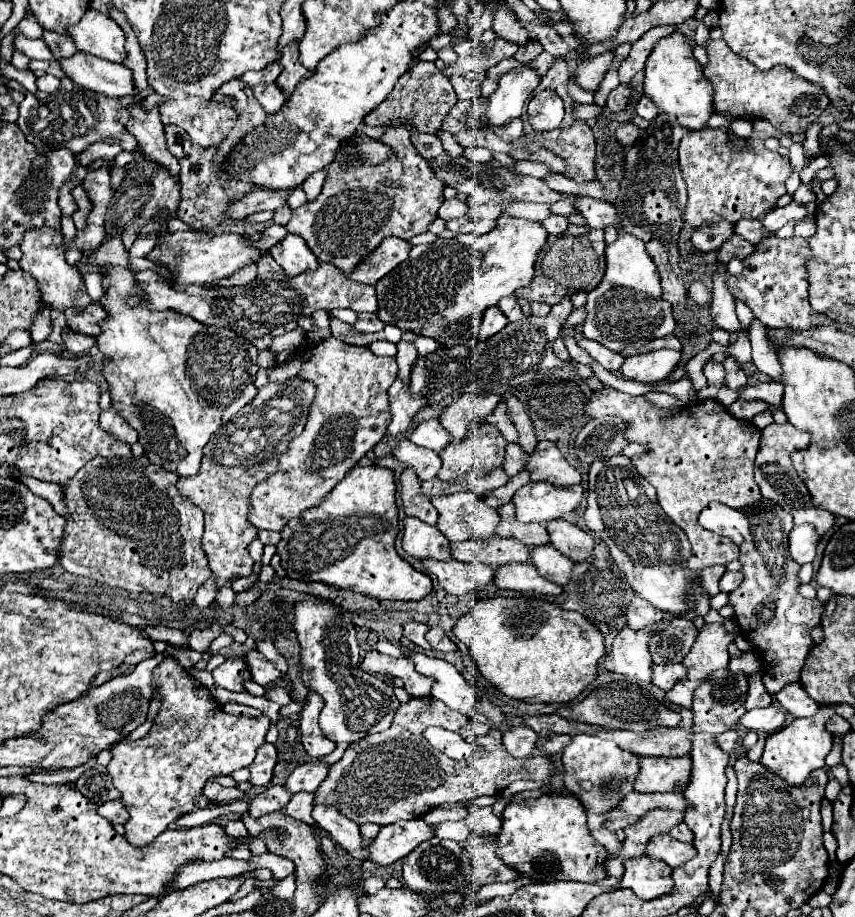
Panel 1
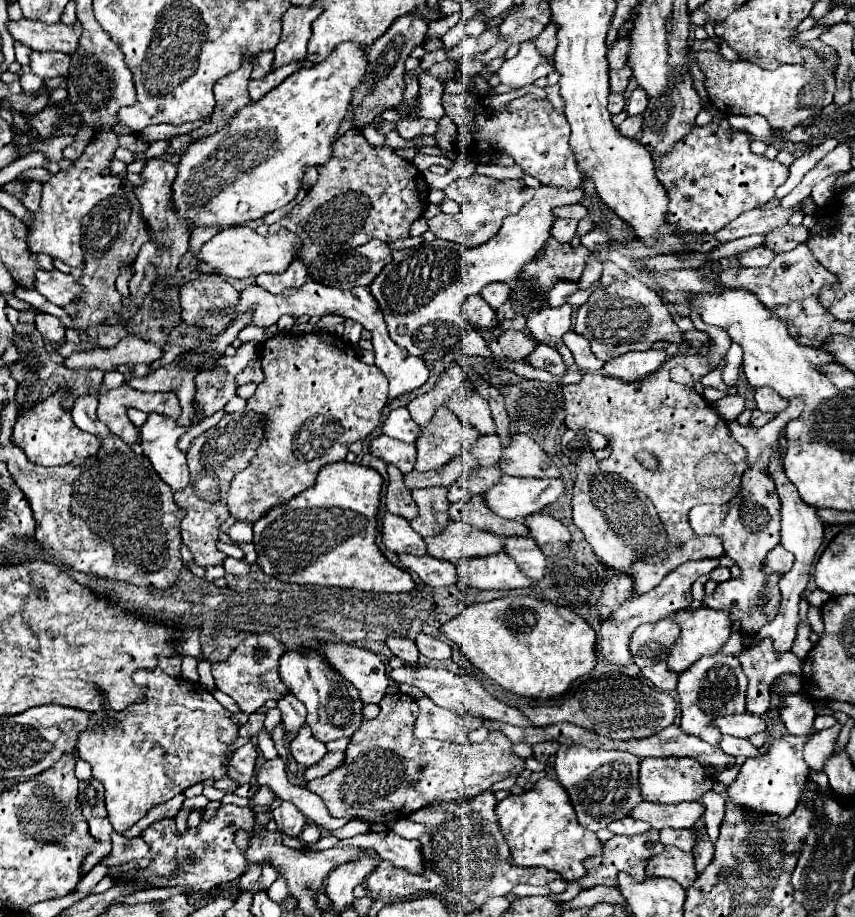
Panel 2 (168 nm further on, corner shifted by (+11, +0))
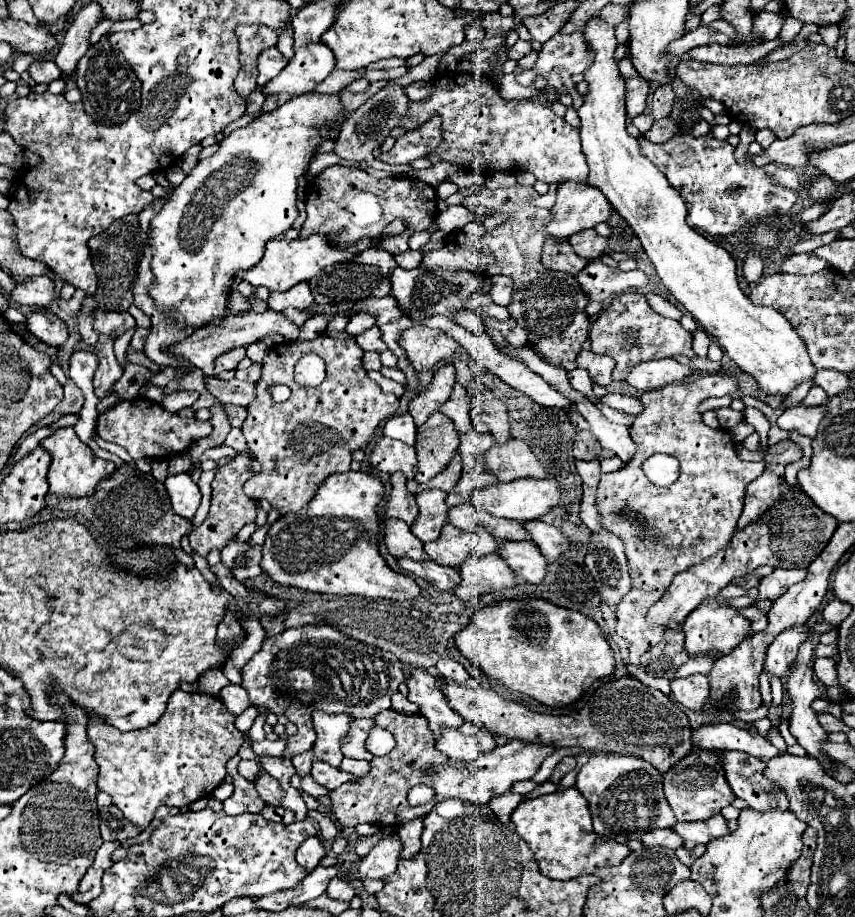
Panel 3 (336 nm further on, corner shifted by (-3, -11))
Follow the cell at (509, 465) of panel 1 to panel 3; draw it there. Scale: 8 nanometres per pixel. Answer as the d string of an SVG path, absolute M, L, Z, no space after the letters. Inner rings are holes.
M467 431L467 433L459 433L459 453L463 457L463 469L471 469L481 461L483 451L487 451L489 447L495 445L493 435L489 433L479 433L479 431Z

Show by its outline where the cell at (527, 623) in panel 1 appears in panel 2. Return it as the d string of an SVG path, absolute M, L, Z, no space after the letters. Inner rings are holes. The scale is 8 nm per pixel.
M505 596L471 604L441 626L469 662L509 692L527 698L559 698L577 678L595 666L595 632L575 612L535 600L531 596Z

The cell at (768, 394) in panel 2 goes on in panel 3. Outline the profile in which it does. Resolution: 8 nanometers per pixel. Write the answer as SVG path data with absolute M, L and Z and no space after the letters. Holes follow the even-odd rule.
M825 405L793 407L793 409L785 409L785 413L777 419L777 425L785 431L797 431L799 435L813 439L817 435L817 427L825 413L827 413Z

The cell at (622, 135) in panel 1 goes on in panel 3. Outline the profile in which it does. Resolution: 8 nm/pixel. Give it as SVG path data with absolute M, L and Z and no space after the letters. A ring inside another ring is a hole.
M665 117L665 119L659 119L655 121L655 125L651 127L649 133L645 133L645 137L653 143L663 143L663 141L669 141L677 131L679 131L679 123L675 123L675 119L671 117Z

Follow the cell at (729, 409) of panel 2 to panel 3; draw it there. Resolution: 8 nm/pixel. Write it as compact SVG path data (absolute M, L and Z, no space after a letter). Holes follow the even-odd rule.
M721 407L721 409L715 409L715 415L721 423L723 429L731 429L735 425L739 425L743 421L743 413L741 411L735 411L731 407Z

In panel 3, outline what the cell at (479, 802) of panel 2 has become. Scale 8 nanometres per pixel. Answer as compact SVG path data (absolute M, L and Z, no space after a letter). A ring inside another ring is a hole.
M507 791L507 793L499 795L499 797L495 797L495 799L489 803L489 807L491 807L493 813L499 817L501 823L511 825L511 819L509 819L509 817L511 817L513 809L515 809L521 801L523 801L523 797L521 797L519 793L515 793L515 791Z

